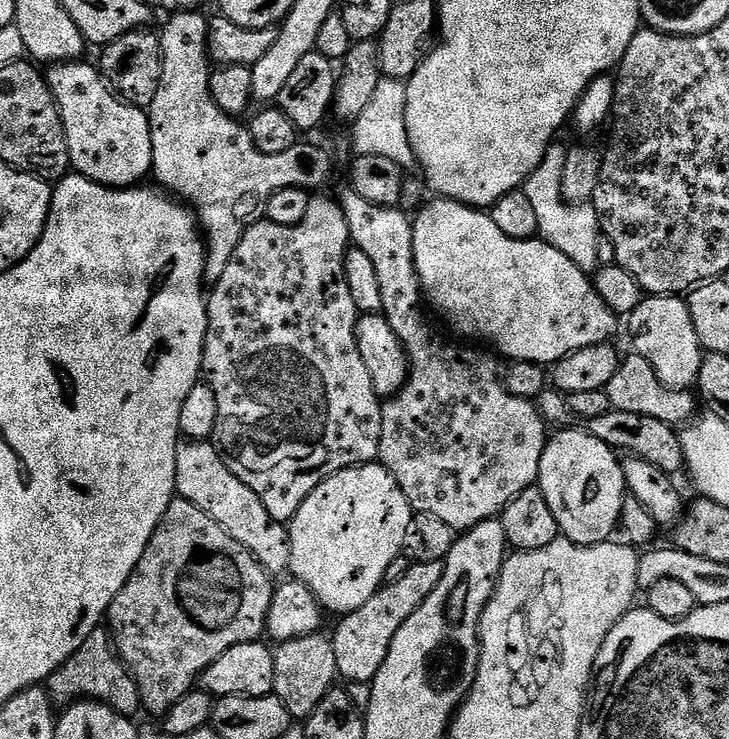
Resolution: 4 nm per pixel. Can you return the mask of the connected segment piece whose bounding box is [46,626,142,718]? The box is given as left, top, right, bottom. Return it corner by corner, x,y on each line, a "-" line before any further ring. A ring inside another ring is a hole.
104,626
95,628
90,638
86,638
86,642
78,646
75,654
61,668
52,672
46,681
46,687
48,697
56,706
94,700
97,704
110,706
118,714
129,718
135,717
135,712
139,713
142,708
136,680
116,653
116,645
112,643
112,637

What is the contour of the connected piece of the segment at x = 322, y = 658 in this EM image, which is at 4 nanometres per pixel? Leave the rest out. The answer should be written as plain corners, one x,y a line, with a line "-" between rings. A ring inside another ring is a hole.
315,634
294,637
281,643
274,652
274,686
275,696
286,706
286,710
297,721
307,721
309,716
326,698
326,694
338,680
334,662
334,646
327,635

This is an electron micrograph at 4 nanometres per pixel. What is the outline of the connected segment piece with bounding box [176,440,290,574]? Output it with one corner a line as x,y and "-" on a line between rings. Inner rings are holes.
188,440
182,442
176,451
176,491
179,499
194,502
198,510
202,510
234,542
238,542
252,557
270,574
289,571
290,546
288,545
288,529
285,524
270,518
266,506
262,506
262,498
246,486
246,482
232,473
230,466
222,462
215,444
208,440

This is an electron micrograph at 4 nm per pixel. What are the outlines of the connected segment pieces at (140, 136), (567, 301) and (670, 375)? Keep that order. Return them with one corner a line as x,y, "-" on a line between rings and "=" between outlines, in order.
61,62
59,64
53,64
47,69
46,79
48,82
48,89
50,94
56,100
56,105
60,111
60,117
62,118
62,126
64,127
64,133
66,134
66,146
68,147
68,158
71,167
75,169
77,173
86,178
90,178
94,182
98,182
102,186
107,188
130,188
141,183
140,180
143,176
147,177
152,171
152,155
154,154
154,146
150,142
150,122
148,121
148,113
143,108
136,108
133,104
126,104
115,91
106,83
103,74
100,73
99,67
93,66
92,68
85,62
=
432,198
432,201
417,216
414,216
412,233
414,234
416,273
420,279
420,286
427,303
429,305
432,303
444,315
445,322
458,335
469,336
472,339
469,341
480,342
476,340
485,340
486,343
493,344
493,346
488,346
495,349
501,357
503,357
502,355
508,356
507,359
509,361
521,360
522,362
534,362
535,364
551,366
586,346
607,344
613,339
611,336
615,334
616,323
618,323
616,313
609,310
606,302
602,302
602,298
598,294
595,283
590,279
589,273
582,271
578,266
574,266
574,262
570,262
570,258
566,258
566,254
562,254
562,250
554,250
554,246
544,243
539,238
531,240
506,238
506,234
502,234
502,230
498,230
498,226
494,226
491,215
487,211
466,204
459,204
457,200
446,200
443,198
=
645,295
639,306
626,318
626,324
629,334
632,335
631,351
650,362
662,386
687,392
695,385
706,353
698,342
694,318
690,318
688,302
683,295

